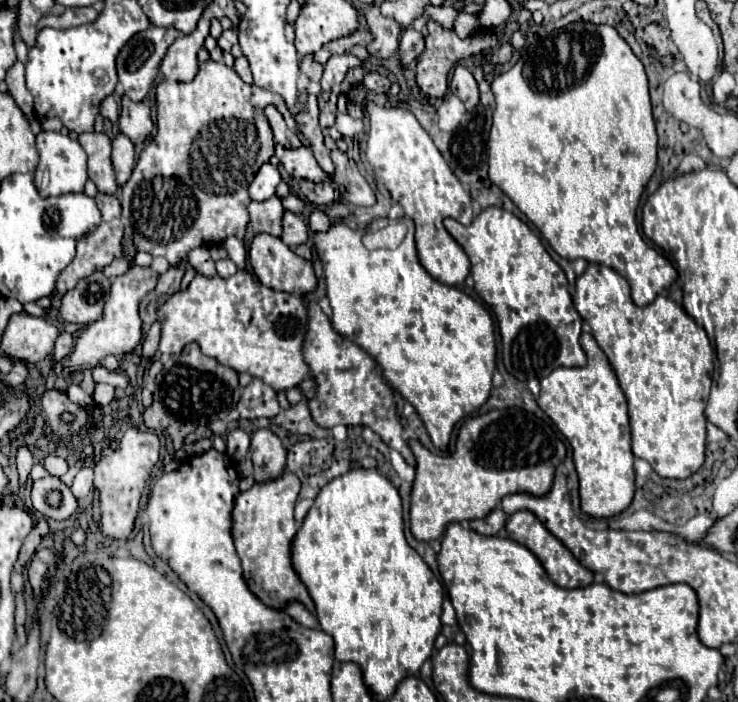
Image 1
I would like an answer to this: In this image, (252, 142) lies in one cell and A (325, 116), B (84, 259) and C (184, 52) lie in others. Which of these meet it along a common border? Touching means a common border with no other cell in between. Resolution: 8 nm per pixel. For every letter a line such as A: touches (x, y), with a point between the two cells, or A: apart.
A: apart
B: touches (120, 208)
C: touches (181, 81)

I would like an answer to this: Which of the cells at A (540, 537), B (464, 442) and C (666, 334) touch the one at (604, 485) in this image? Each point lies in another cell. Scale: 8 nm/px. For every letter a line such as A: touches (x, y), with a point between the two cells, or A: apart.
A: apart
B: touches (555, 425)
C: touches (619, 387)

